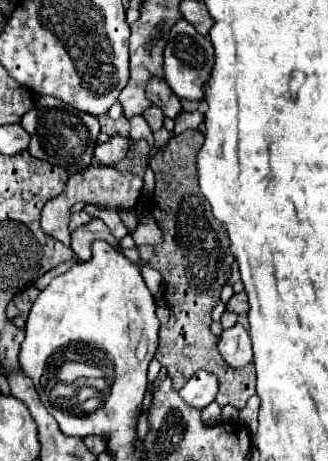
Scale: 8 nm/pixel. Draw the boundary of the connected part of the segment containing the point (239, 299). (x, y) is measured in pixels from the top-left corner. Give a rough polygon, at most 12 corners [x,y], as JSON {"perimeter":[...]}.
{"perimeter":[[235,294],[227,310],[245,314],[249,310],[247,294]]}

